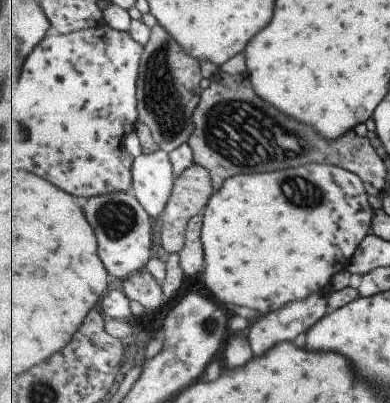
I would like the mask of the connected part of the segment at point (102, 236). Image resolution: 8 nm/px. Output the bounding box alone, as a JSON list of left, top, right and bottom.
[83,192,151,280]

